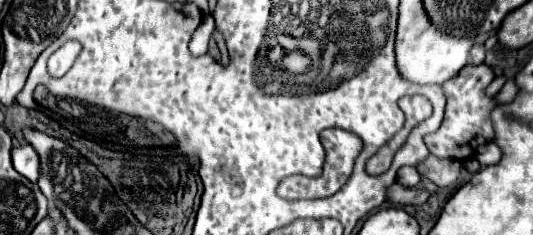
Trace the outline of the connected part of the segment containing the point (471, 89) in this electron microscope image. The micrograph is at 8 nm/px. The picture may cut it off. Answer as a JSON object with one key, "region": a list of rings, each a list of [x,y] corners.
{"region":[[[466,65],[456,77],[448,79],[442,87],[446,93],[446,113],[438,131],[424,137],[424,142],[432,155],[442,159],[468,159],[474,155],[478,143],[488,143],[494,139],[492,111],[500,105],[494,97],[486,95],[486,87],[492,83],[494,71],[488,65]]]}

